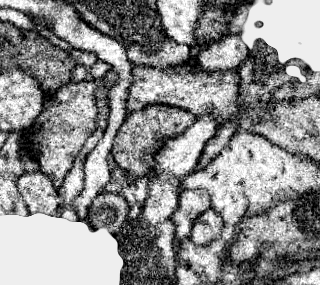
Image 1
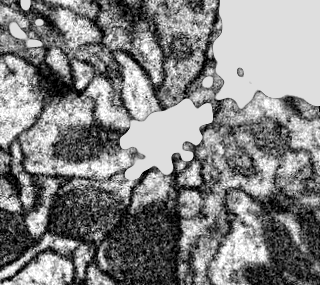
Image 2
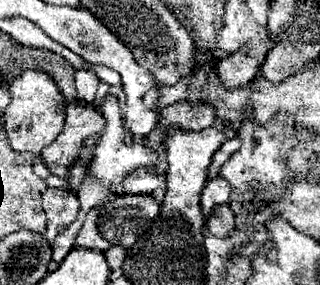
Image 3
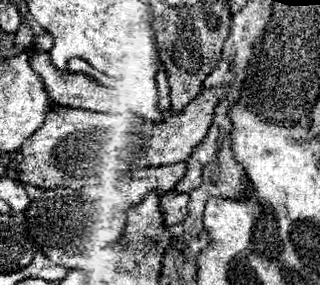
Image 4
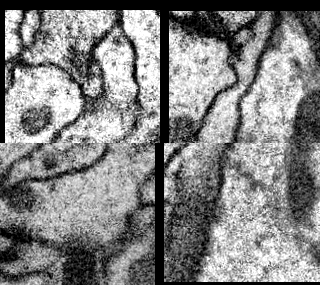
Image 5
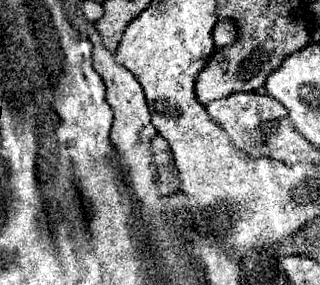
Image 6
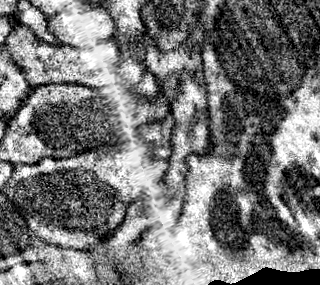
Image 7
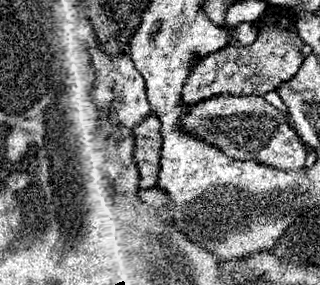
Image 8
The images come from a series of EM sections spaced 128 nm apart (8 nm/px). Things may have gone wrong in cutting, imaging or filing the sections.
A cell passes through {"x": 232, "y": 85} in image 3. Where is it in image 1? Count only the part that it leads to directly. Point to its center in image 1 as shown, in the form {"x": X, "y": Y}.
{"x": 228, "y": 55}

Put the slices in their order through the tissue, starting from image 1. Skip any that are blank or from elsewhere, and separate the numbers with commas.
1, 3, 2, 4, 7, 8, 6, 5

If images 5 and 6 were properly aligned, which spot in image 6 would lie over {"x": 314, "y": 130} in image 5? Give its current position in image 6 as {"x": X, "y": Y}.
{"x": 33, "y": 113}

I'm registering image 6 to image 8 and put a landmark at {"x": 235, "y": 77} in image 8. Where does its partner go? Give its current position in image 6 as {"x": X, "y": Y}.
{"x": 238, "y": 78}

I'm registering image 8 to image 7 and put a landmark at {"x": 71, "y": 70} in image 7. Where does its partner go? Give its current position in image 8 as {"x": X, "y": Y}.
{"x": 229, "y": 81}

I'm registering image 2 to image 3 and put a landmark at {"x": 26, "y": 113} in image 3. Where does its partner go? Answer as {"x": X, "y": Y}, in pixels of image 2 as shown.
{"x": 3, "y": 99}

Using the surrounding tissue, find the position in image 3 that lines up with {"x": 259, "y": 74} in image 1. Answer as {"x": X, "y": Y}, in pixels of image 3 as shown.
{"x": 273, "y": 73}

